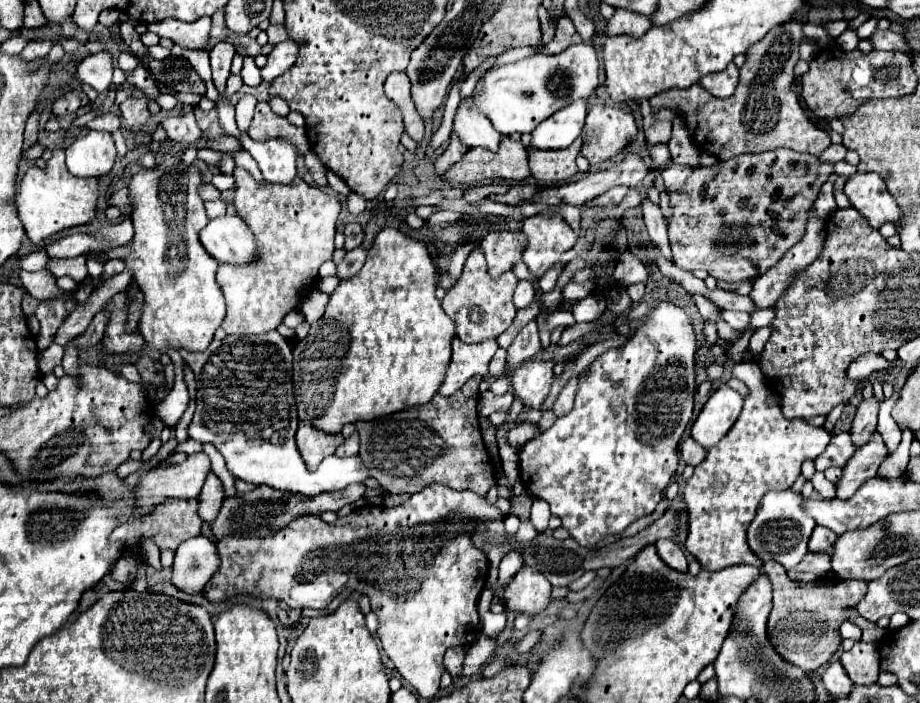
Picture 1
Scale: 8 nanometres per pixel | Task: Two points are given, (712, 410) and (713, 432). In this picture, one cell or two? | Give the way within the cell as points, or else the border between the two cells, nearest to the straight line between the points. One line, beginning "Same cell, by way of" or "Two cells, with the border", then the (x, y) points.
Same cell, by way of (713, 421)

